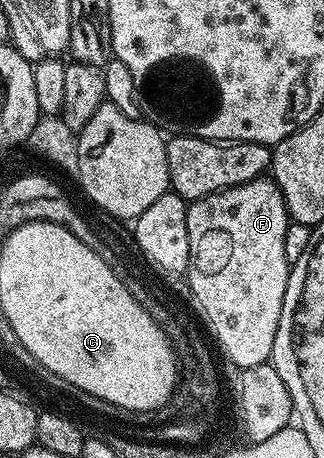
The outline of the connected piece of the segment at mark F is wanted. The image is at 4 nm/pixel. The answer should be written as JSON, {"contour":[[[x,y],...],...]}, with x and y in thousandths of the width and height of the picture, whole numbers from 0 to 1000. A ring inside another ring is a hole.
{"contour":[[[827,384],[580,441],[580,624],[682,769],[744,808],[840,779],[895,587],[883,568],[892,483],[870,419]]]}

